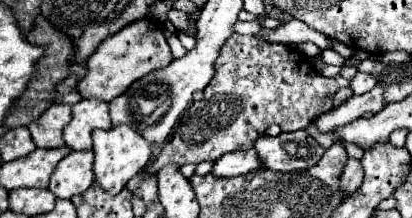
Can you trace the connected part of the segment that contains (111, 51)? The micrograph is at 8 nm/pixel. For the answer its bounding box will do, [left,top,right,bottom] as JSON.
[79,19,173,101]

